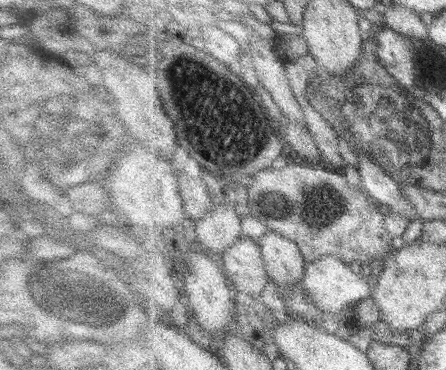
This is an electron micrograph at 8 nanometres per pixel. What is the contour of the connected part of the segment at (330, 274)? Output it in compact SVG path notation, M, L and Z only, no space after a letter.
M325 256L312 262L307 262L305 277L300 286L305 289L309 299L321 310L338 312L357 307L371 294L371 285L367 278L358 273L356 267L351 267L335 256Z

